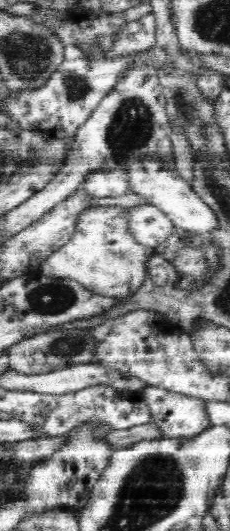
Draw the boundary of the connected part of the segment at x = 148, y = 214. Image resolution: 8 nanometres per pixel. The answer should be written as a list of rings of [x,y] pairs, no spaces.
[[[148,204],[133,207],[133,209],[129,225],[138,242],[155,248],[162,240],[166,240],[170,236],[172,228],[175,226],[157,206]]]

